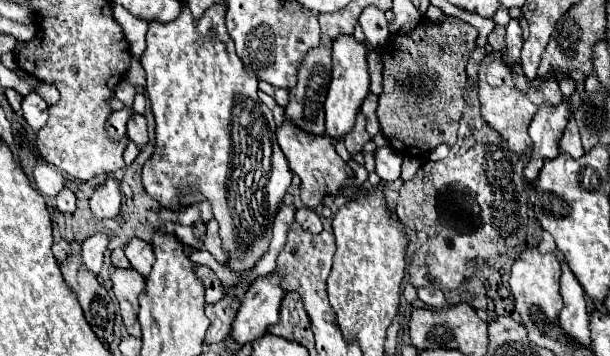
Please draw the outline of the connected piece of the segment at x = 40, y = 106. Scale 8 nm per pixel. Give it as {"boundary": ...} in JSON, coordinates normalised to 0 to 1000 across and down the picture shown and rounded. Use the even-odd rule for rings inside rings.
{"boundary":[[[51,258],[38,275],[38,326],[54,365],[64,365],[77,348],[80,298],[61,258]]]}

